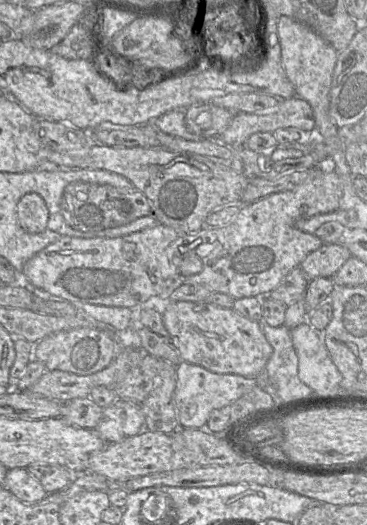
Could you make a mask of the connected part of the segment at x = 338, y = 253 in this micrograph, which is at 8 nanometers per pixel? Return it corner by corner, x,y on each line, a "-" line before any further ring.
323,244
304,258
300,268
310,280
319,277
333,277
351,257
350,251
342,245

